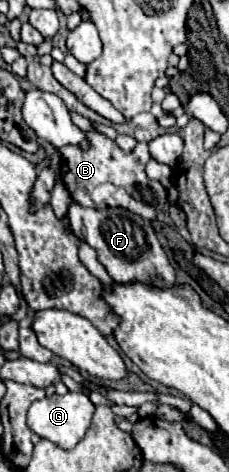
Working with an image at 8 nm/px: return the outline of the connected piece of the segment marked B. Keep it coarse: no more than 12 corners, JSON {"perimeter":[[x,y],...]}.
{"perimeter":[[98,132],[60,148],[62,182],[82,206],[154,220],[168,204],[146,176],[148,144],[130,154]]}

